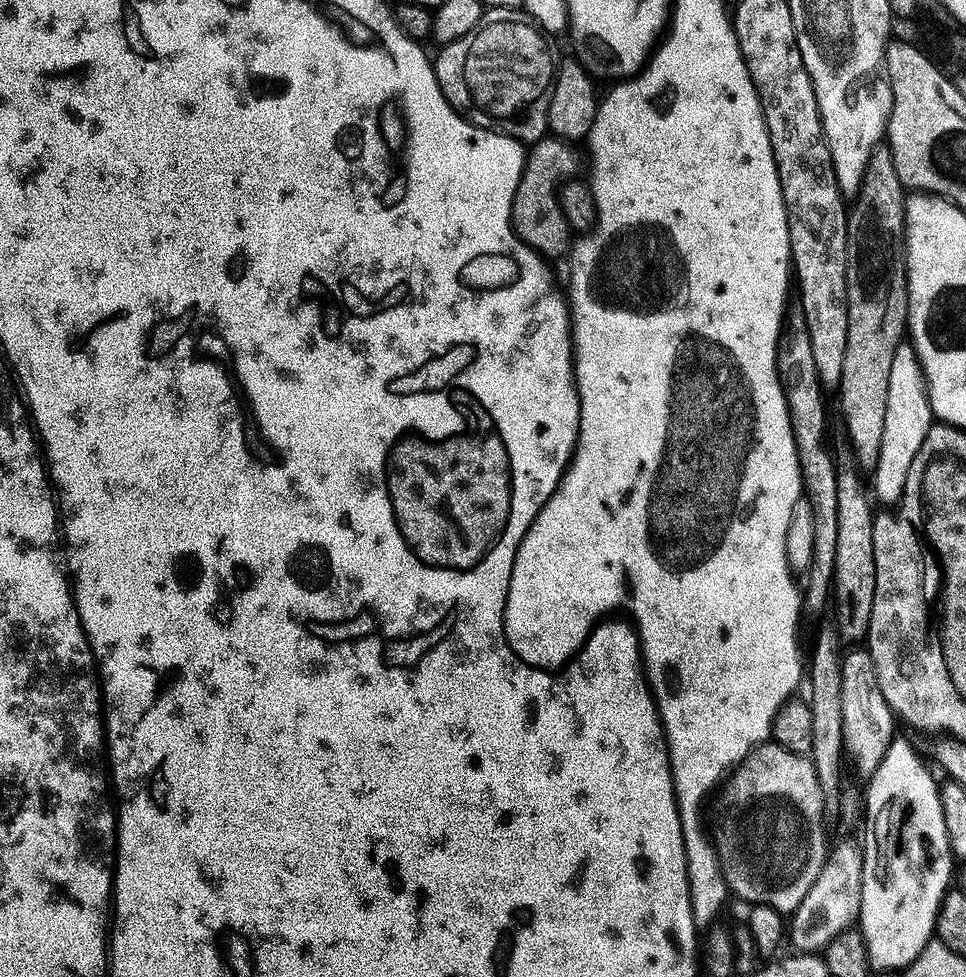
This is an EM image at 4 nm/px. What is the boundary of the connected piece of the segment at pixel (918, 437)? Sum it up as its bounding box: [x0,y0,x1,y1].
[874,343,934,506]

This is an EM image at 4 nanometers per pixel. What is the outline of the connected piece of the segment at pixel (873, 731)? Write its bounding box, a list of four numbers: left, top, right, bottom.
[842,652,898,782]

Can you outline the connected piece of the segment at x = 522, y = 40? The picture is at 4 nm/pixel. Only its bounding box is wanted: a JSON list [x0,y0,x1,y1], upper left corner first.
[434,8,558,146]

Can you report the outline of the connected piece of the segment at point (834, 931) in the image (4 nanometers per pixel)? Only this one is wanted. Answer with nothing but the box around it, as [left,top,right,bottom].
[788,844,864,955]

